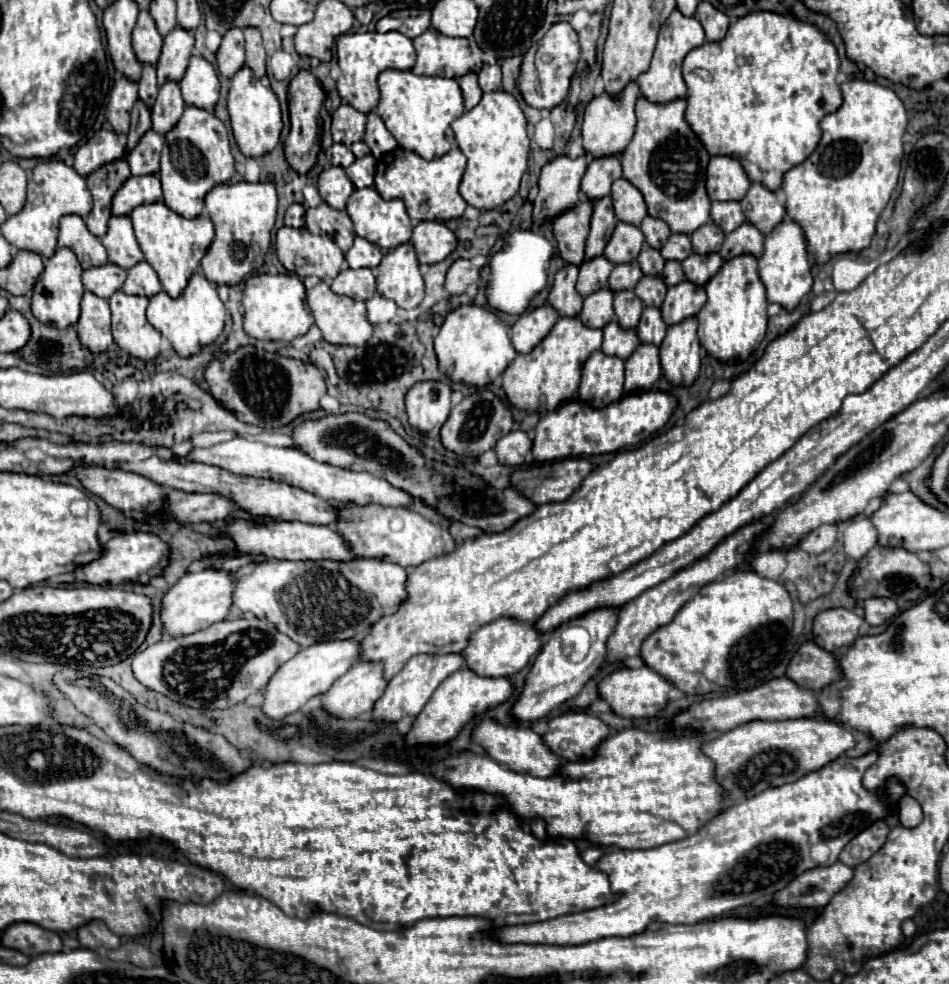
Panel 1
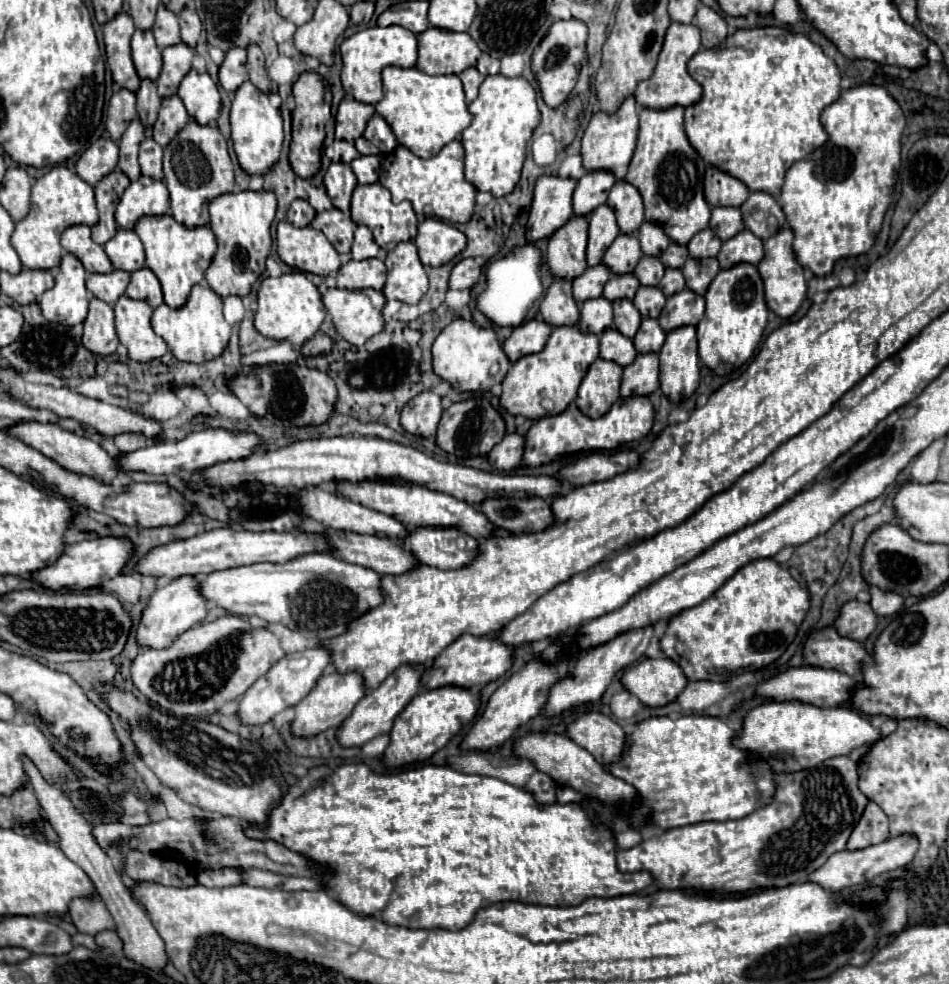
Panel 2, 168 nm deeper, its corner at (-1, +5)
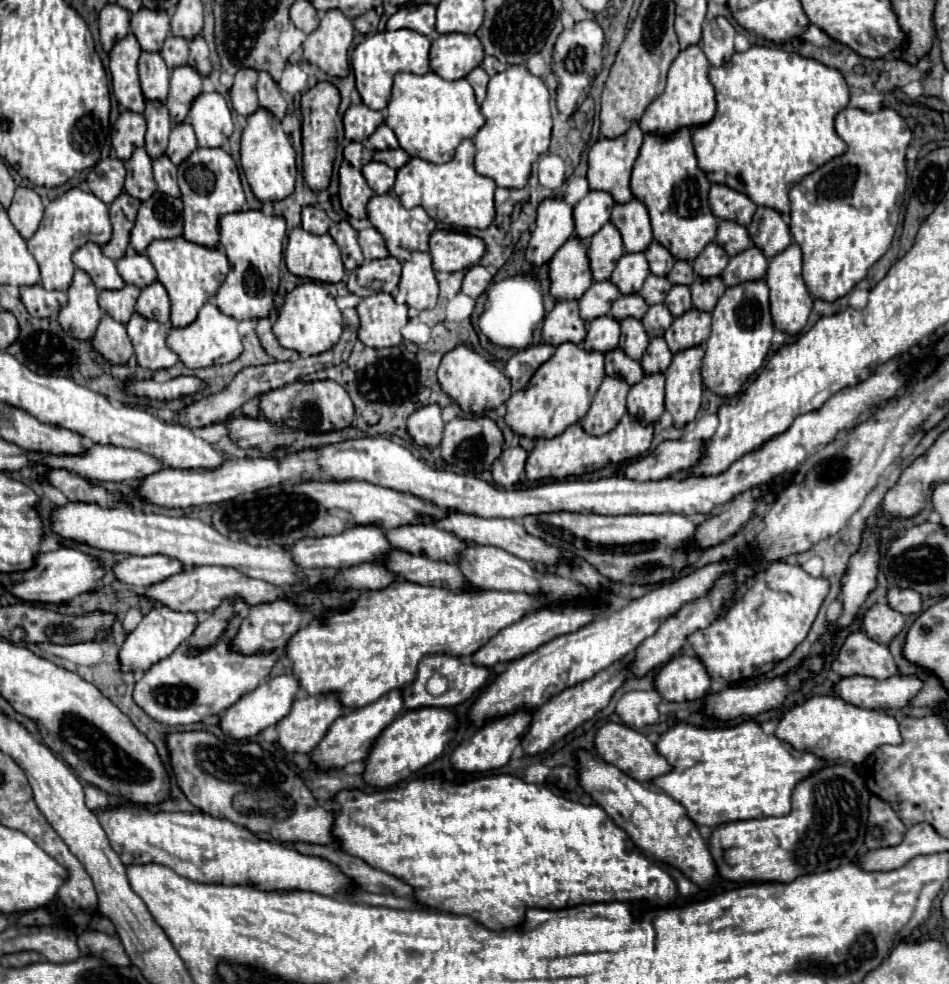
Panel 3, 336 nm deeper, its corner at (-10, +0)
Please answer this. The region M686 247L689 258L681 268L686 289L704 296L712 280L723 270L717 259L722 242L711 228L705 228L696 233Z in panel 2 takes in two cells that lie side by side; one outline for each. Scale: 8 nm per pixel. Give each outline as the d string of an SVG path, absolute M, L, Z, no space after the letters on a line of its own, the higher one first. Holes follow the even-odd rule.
M705 228L703 231L696 233L691 241L686 244L689 258L693 259L707 259L717 258L722 242L719 237L715 235L711 228Z
M688 258L681 272L686 281L686 289L697 295L705 295L707 288L719 271L723 270L717 258L693 259Z

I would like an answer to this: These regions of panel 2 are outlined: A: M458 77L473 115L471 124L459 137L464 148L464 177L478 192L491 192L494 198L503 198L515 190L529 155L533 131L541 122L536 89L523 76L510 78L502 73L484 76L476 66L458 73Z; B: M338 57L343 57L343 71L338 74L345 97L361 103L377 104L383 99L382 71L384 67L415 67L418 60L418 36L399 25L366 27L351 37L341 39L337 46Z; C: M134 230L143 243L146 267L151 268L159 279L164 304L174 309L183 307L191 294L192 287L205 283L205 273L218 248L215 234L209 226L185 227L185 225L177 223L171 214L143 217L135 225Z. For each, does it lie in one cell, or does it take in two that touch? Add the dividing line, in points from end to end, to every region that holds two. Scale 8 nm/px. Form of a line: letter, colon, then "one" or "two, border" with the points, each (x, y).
A: two, border (485, 76), (478, 86), (478, 92), (474, 99), (467, 103)
B: one
C: one

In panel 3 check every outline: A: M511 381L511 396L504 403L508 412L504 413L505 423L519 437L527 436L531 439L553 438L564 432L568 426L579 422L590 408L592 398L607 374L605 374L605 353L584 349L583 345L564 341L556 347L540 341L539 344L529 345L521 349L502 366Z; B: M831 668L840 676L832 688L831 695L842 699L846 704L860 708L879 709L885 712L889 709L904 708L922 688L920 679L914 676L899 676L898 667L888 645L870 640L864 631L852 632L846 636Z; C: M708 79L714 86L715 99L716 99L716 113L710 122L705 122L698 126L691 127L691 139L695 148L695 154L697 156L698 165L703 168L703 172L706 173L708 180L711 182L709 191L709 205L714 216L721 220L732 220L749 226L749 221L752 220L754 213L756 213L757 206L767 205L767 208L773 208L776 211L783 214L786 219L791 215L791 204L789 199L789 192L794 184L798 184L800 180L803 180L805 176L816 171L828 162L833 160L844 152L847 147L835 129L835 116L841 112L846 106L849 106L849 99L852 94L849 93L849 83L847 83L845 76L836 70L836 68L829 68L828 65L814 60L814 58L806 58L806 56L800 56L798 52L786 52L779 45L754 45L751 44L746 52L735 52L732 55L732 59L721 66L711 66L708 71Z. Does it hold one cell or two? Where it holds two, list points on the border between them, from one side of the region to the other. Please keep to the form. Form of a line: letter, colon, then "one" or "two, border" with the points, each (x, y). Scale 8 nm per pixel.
A: two, border (556, 347), (552, 354), (533, 372), (525, 385), (512, 392)
B: two, border (898, 675), (895, 674), (882, 679), (857, 674), (840, 677)
C: two, border (711, 183), (723, 183), (734, 187), (745, 193), (757, 205)

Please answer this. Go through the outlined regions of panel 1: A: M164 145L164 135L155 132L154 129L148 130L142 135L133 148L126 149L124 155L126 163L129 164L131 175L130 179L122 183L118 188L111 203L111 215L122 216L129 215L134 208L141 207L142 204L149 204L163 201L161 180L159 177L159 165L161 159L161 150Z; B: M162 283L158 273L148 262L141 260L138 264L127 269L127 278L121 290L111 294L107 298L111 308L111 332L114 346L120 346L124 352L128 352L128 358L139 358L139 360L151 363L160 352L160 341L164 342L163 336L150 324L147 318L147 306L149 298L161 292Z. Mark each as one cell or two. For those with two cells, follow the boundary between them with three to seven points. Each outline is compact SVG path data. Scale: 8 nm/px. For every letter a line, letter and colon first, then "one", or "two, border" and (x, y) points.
A: two, border (158, 173), (144, 174), (131, 175)
B: two, border (121, 288), (126, 293), (144, 295), (148, 299)

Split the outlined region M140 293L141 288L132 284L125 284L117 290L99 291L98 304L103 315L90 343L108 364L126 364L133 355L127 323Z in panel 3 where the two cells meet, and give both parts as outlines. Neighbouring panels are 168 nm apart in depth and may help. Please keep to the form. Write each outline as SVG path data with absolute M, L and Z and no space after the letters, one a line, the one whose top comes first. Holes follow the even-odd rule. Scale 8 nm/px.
M125 284L117 290L99 291L98 304L109 316L127 325L129 317L135 311L135 304L140 297L141 288L136 285Z
M103 313L96 333L90 341L98 356L108 364L126 364L133 355L133 346L127 334L127 325Z

